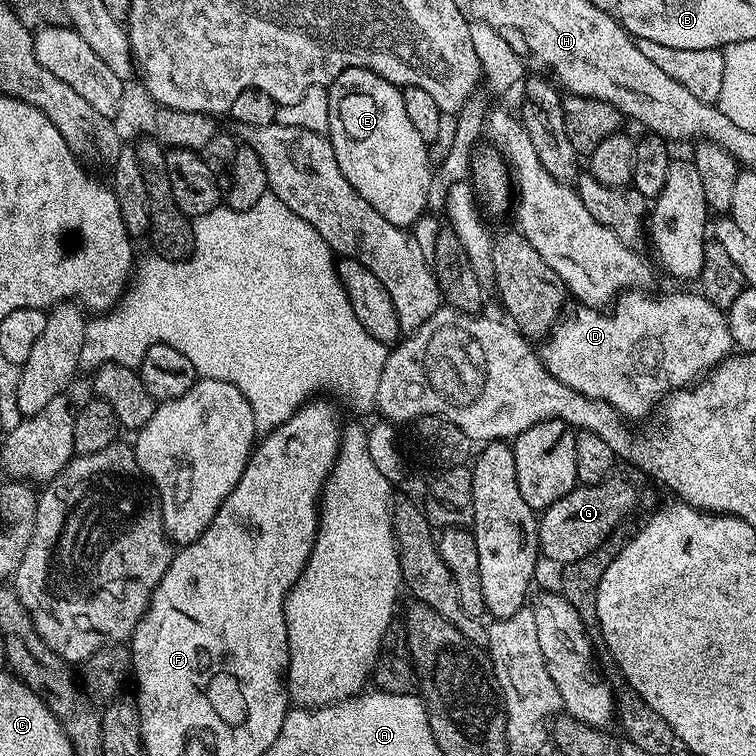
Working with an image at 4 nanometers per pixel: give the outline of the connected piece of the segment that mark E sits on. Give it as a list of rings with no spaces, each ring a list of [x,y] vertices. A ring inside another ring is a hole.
[[[351,68],[350,70],[346,70],[342,74],[338,74],[338,78],[333,80],[331,84],[327,85],[328,96],[329,96],[329,126],[328,132],[330,133],[330,139],[332,142],[332,149],[334,150],[334,154],[338,158],[338,166],[342,170],[342,174],[346,174],[346,182],[350,182],[350,186],[354,186],[354,190],[358,190],[358,194],[362,194],[362,198],[366,198],[366,202],[370,202],[370,206],[374,206],[374,210],[378,210],[378,214],[382,214],[382,218],[386,218],[386,222],[390,222],[394,226],[398,226],[399,228],[403,228],[405,230],[411,229],[413,226],[412,223],[415,222],[416,219],[419,218],[420,215],[425,215],[426,206],[427,206],[427,194],[430,191],[430,182],[432,178],[432,173],[434,169],[433,161],[428,161],[428,152],[430,152],[430,145],[425,142],[423,138],[418,135],[418,130],[414,130],[413,124],[410,122],[409,116],[406,114],[406,106],[402,103],[402,91],[397,85],[391,84],[390,82],[386,82],[381,76],[378,74],[374,74],[370,70],[366,70],[365,68]]]

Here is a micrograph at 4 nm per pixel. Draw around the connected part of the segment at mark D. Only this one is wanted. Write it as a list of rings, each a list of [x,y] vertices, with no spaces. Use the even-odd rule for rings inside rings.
[[[629,290],[616,297],[610,310],[577,307],[577,312],[569,311],[539,345],[540,361],[551,376],[570,386],[570,390],[592,400],[606,402],[629,421],[640,420],[650,415],[652,407],[655,404],[657,407],[668,393],[697,383],[716,365],[733,355],[734,345],[725,309],[714,306],[702,294],[693,292],[647,296],[647,291]]]

